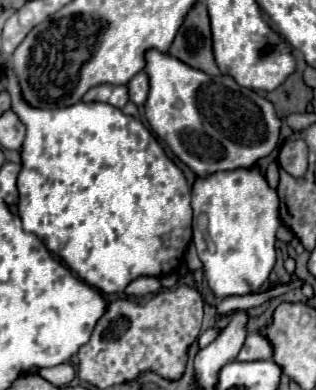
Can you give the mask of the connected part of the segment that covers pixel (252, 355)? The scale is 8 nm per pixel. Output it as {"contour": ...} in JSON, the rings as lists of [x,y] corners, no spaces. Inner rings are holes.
{"contour":[[[259,333],[247,335],[245,345],[237,355],[239,361],[259,361],[259,359],[271,359],[271,357],[273,357],[273,345],[269,343],[267,337]]]}

